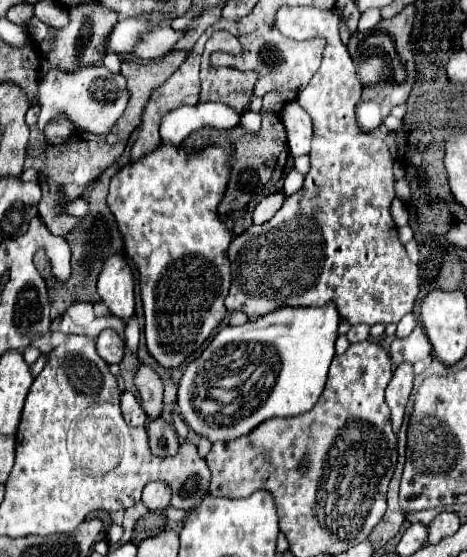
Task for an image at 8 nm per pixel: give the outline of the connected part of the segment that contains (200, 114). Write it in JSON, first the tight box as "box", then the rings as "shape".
{"box":[161,102,239,148],"shape":[[[207,102],[207,104],[195,104],[195,106],[183,106],[175,112],[169,112],[161,120],[161,138],[163,142],[171,144],[173,148],[179,148],[181,142],[201,128],[219,128],[227,130],[239,124],[239,116],[235,110],[221,102]]]}

